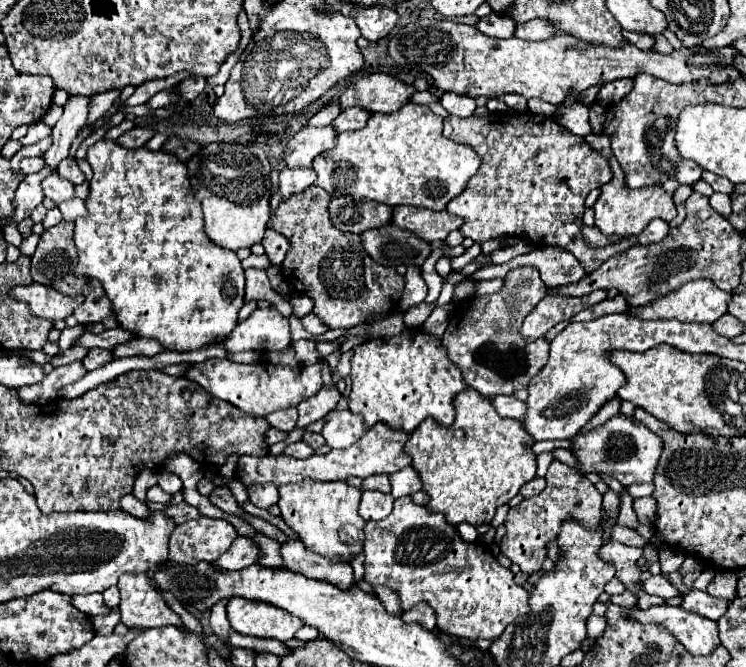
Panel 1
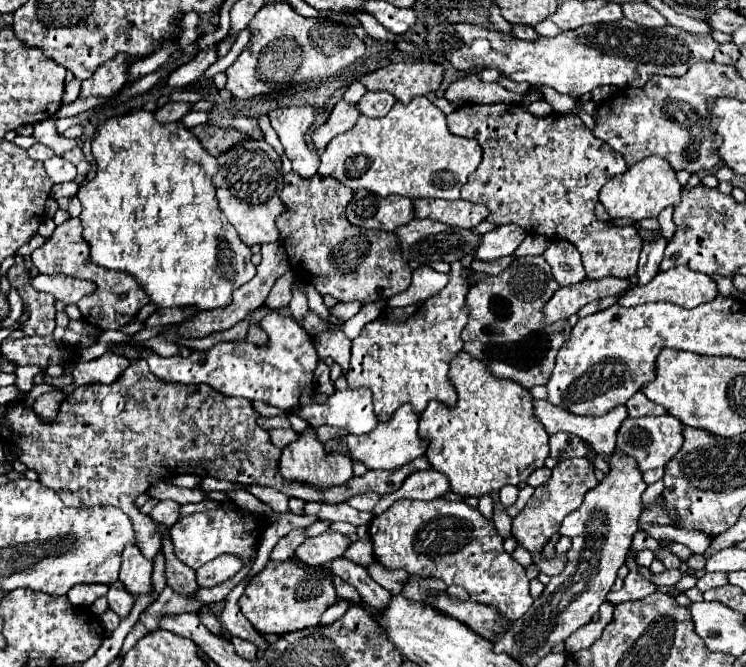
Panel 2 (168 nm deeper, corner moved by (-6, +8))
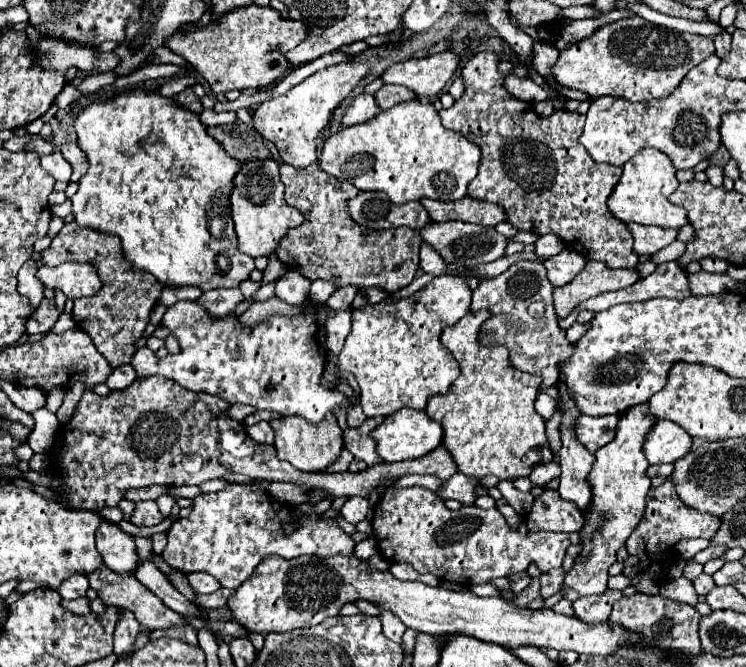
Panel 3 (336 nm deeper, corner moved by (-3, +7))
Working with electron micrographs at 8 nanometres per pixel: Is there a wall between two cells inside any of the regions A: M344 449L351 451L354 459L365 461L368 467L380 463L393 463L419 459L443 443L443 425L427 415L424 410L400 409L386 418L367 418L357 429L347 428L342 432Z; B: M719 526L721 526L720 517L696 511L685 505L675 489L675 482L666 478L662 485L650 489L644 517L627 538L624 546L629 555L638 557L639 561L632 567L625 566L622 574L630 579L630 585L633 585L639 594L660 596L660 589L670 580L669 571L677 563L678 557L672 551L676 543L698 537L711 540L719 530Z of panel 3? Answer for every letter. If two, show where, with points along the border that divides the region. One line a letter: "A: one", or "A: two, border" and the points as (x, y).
A: two, border (384, 418), (371, 432), (372, 438), (376, 443), (375, 450), (384, 461)
B: one

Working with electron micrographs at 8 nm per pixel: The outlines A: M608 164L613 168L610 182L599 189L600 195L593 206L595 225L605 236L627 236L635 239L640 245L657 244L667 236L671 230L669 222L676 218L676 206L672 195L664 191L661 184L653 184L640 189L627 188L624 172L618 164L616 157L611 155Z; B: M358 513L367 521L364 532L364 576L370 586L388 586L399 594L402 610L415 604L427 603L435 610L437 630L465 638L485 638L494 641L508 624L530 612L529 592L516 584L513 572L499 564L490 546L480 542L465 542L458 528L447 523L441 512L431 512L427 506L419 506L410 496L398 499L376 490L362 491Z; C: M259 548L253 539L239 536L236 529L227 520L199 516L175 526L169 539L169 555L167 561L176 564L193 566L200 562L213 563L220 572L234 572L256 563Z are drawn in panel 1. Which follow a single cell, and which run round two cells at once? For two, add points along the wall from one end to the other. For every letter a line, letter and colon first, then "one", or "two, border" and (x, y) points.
A: two, border (667, 223), (659, 218), (654, 218), (634, 238)
B: two, border (395, 499), (392, 502), (392, 508), (388, 515), (378, 520), (367, 521)
C: two, border (238, 535), (227, 550), (217, 560), (212, 562)

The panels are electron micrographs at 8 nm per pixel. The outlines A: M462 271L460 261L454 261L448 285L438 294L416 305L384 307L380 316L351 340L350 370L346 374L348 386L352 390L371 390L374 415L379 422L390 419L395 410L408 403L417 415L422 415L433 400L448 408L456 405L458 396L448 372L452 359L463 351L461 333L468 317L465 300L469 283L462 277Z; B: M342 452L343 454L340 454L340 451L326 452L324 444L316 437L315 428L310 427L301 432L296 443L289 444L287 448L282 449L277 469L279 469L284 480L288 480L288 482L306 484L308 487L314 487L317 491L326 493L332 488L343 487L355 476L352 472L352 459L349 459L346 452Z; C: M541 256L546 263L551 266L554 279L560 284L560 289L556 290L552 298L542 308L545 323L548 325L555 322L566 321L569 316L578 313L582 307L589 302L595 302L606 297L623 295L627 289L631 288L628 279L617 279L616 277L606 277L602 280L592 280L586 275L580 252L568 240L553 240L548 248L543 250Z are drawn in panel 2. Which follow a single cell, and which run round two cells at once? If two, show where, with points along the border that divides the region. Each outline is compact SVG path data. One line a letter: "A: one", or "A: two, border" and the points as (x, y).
A: one
B: one
C: two, border (587, 277), (575, 284), (560, 287)

